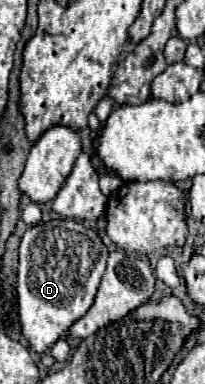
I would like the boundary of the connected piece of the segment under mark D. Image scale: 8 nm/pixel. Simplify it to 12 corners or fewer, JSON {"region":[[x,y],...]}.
{"region":[[76,220],[28,228],[18,316],[38,354],[92,306],[108,248]]}

